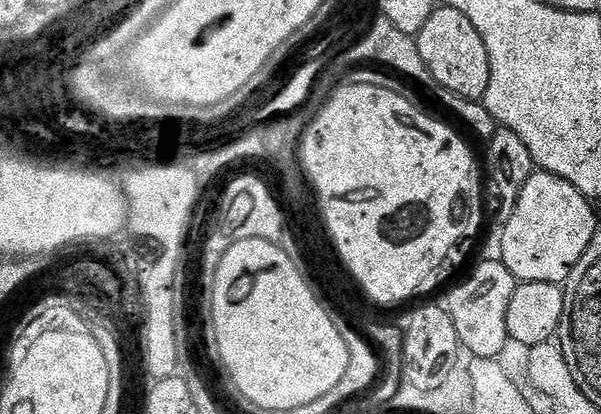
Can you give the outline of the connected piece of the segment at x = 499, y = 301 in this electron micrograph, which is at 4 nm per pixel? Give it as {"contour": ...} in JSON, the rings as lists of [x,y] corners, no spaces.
{"contour":[[[481,260],[480,266],[449,295],[446,308],[450,319],[454,319],[454,331],[458,331],[458,339],[465,350],[469,349],[472,357],[499,358],[503,349],[510,345],[506,331],[506,310],[510,307],[510,298],[514,295],[518,284],[516,276],[504,266],[503,261]]]}

